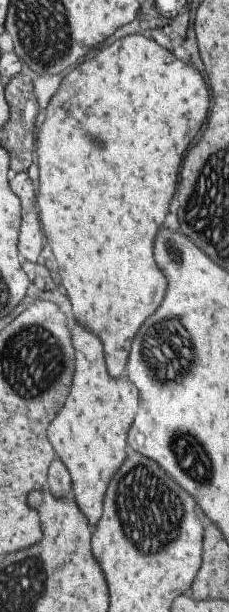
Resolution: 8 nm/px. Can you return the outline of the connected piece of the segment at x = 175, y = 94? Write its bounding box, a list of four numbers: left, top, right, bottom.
[35,35,209,377]

